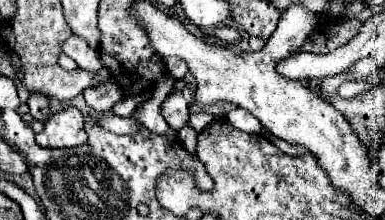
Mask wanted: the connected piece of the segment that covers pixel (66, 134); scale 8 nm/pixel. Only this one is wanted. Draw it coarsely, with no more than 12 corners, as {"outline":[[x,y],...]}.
{"outline":[[76,107],[54,113],[36,135],[40,147],[86,143],[84,117]]}

